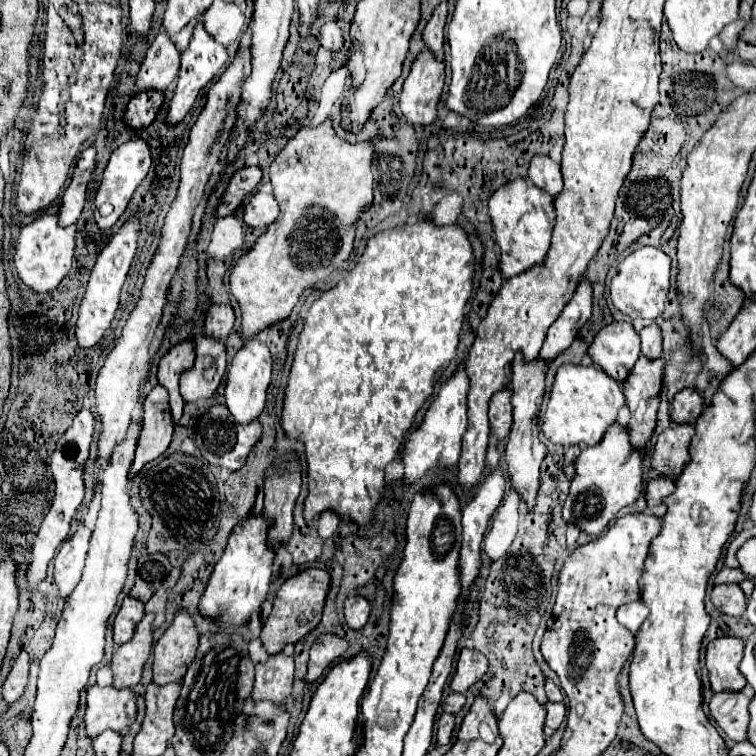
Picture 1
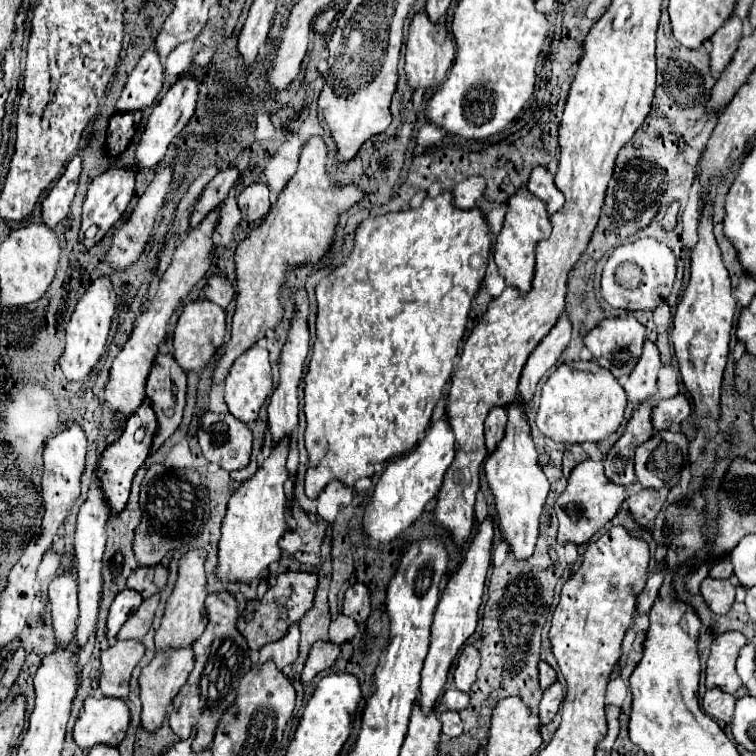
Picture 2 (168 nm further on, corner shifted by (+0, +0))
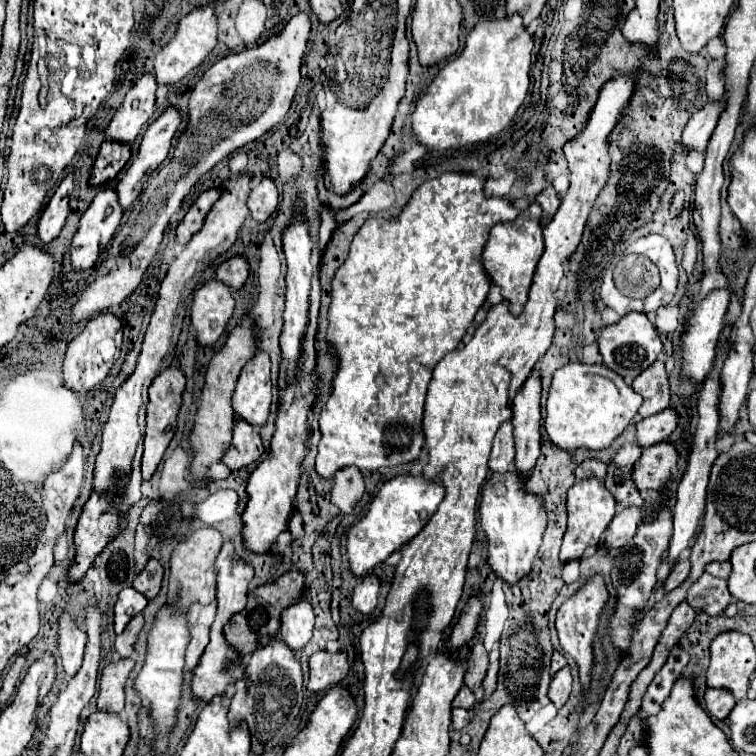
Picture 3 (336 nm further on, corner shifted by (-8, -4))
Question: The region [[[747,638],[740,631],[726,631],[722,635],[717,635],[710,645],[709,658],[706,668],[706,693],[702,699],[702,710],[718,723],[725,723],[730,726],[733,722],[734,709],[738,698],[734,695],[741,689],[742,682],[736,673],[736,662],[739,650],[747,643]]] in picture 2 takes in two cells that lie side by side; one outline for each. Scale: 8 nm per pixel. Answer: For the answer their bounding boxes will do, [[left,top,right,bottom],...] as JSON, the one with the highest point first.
[[706,631,747,695],[702,689,738,726]]

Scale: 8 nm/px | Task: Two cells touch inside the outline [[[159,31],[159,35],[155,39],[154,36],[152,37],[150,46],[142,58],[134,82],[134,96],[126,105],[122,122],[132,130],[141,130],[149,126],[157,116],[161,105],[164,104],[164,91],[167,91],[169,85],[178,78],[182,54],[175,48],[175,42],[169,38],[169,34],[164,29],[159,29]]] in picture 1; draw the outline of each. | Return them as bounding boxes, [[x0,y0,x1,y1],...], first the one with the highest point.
[[134,29,181,95],[122,90,164,130]]

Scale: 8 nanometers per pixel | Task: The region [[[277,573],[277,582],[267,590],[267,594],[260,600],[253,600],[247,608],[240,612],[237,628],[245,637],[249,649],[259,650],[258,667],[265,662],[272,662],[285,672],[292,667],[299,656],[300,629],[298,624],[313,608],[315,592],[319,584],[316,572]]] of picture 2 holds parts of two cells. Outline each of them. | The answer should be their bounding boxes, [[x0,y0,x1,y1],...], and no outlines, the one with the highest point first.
[[237,572,319,650],[258,625,300,672]]

